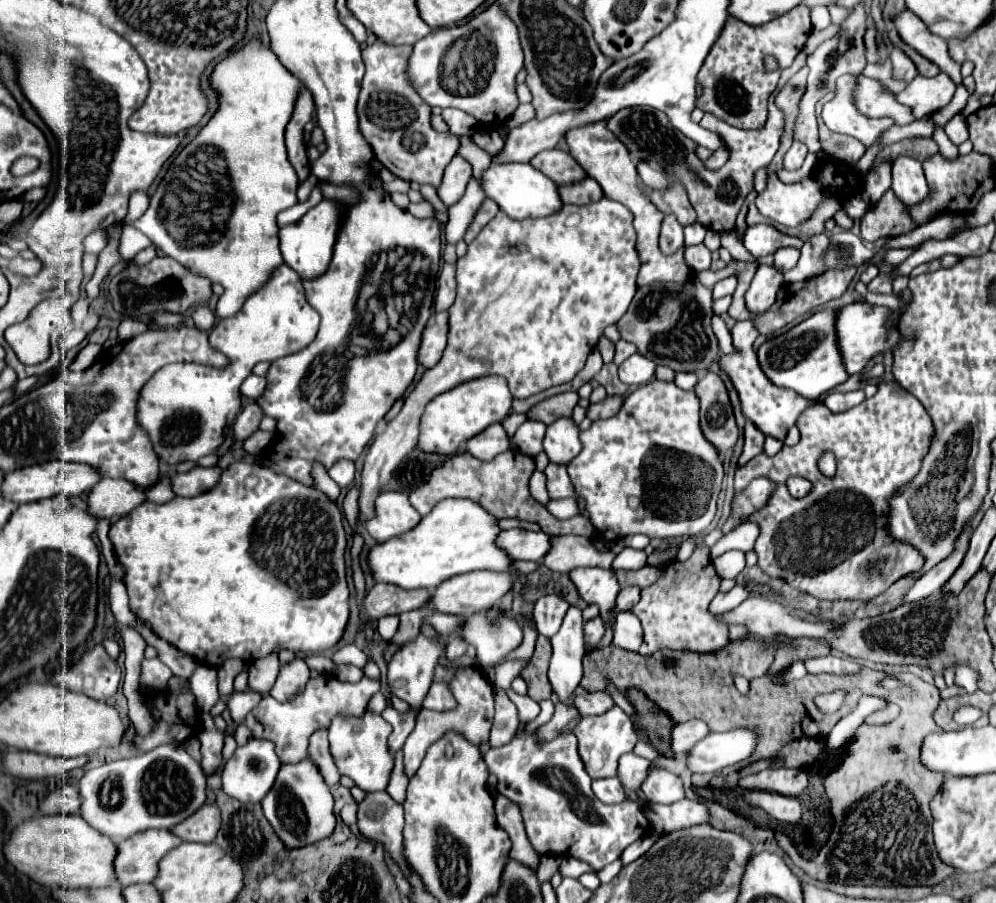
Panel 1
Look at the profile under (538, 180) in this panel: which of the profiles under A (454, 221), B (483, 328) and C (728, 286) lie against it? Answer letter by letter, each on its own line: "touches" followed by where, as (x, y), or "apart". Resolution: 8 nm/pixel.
A: touches (481, 188)
B: touches (529, 217)
C: apart

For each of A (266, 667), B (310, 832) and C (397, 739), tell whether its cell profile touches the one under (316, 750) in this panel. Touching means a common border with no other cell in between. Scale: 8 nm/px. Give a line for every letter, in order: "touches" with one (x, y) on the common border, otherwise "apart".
A: apart
B: touches (319, 771)
C: apart

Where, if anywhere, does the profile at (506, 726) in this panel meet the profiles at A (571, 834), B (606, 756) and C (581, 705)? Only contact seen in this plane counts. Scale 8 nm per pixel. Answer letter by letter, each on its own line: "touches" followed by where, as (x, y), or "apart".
A: touches (509, 740)
B: apart
C: apart

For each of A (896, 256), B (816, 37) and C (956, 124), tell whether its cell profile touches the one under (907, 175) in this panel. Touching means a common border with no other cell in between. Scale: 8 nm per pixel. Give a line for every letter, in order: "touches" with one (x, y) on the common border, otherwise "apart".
A: apart
B: apart
C: apart

